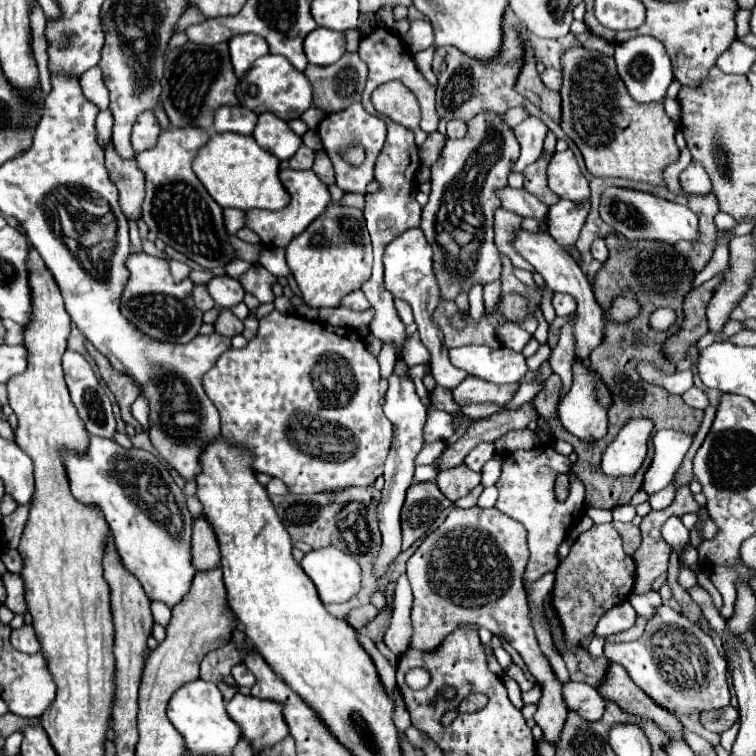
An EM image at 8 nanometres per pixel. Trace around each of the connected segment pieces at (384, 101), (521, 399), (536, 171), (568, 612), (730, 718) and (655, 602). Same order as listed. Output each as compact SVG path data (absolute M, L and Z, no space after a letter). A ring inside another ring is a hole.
M388 81L372 93L376 111L394 123L400 123L414 132L415 143L420 147L427 139L427 133L420 129L420 107L414 93L400 81Z
M522 381L522 383L520 383L520 389L518 389L516 395L514 395L514 399L512 399L510 403L506 403L504 409L506 409L506 407L518 409L518 407L524 405L526 401L532 401L532 397L534 397L542 387L544 387L544 381L542 381L542 383L536 383L536 381L534 381L534 383L526 383L526 381Z
M546 151L542 153L542 157L538 161L534 161L526 171L524 171L524 189L532 195L536 195L542 203L546 203L548 207L558 203L558 197L546 187L546 167L550 163L552 155L548 155Z
M610 523L594 525L592 529L584 531L574 541L568 557L560 561L550 599L562 625L564 643L572 645L586 639L594 631L600 615L626 601L634 585L634 573L634 559L626 557L622 551L622 539Z
M724 707L724 709L714 709L714 711L704 711L700 713L700 723L714 733L724 733L734 725L738 719L738 709L734 707Z
M648 591L644 595L630 595L630 605L636 609L638 617L644 617L646 621L656 615L656 607L660 607L660 595L658 591Z

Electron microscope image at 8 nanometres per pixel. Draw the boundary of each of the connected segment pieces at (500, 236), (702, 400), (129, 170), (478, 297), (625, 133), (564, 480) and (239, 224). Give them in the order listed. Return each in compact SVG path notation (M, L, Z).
M498 209L496 215L494 215L496 247L498 247L500 253L504 253L504 255L512 261L512 265L514 265L516 269L532 271L530 263L526 263L526 261L520 257L520 253L514 251L514 247L512 247L512 243L510 243L510 241L514 239L514 237L510 237L510 231L516 231L516 229L520 227L520 223L522 223L522 217L520 217L520 215L516 215L516 213L512 213L512 211L506 211L506 209Z
M696 387L688 389L688 391L682 395L682 399L684 399L684 403L688 403L688 405L694 407L694 409L706 409L706 407L708 407L708 397L706 397L706 393L700 391L700 389L696 389Z
M110 143L106 147L106 169L112 183L118 187L118 203L126 219L138 221L142 217L140 203L144 201L144 175L138 171L136 161L120 159Z
M475 285L468 293L470 311L469 315L478 321L484 313L484 301L483 301L483 285Z
M576 47L576 49L568 49L562 57L562 65L564 65L564 83L562 83L562 89L560 89L560 95L562 95L562 129L564 133L578 145L578 149L582 151L584 155L584 161L586 161L586 167L588 171L594 175L594 177L612 177L612 179L628 179L628 181L642 181L642 183L650 183L654 187L666 187L666 181L664 181L664 169L672 163L676 163L680 159L680 149L676 147L674 143L674 133L676 133L676 125L674 121L664 113L664 107L662 103L636 103L626 87L624 87L624 81L620 79L620 75L616 73L616 63L614 63L614 57L606 57L598 51L588 51L584 47Z
M559 474L554 485L554 493L558 501L564 501L568 497L568 474Z
M224 209L224 225L226 225L226 231L230 235L236 235L236 231L244 227L244 211Z

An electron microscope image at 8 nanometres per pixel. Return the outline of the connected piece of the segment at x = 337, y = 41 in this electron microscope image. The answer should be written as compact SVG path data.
M318 27L304 39L304 53L308 57L308 63L314 65L332 65L336 63L342 53L346 51L344 33Z

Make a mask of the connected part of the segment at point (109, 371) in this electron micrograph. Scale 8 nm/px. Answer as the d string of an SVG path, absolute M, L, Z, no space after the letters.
M86 343L86 349L88 349L88 353L96 359L96 365L98 365L98 371L100 371L100 375L102 375L102 379L106 381L106 385L108 385L108 389L116 395L116 401L120 408L120 415L122 420L129 424L130 423L134 427L137 422L131 414L131 405L140 395L140 389L138 389L138 385L130 379L130 377L126 377L126 375L122 375L122 373L116 373L112 367L110 367L110 363L108 363L108 359L104 357L104 355L100 355L90 343Z

